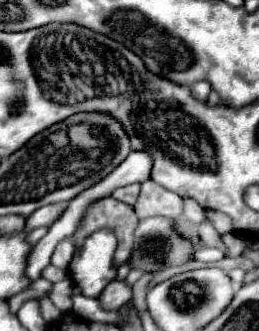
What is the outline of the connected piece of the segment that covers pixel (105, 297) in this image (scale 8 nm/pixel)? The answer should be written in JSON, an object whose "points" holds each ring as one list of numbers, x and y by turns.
{"points":[[114,280,106,286,98,300,106,310,120,310,126,302,132,300,132,286,126,284,126,280]]}

